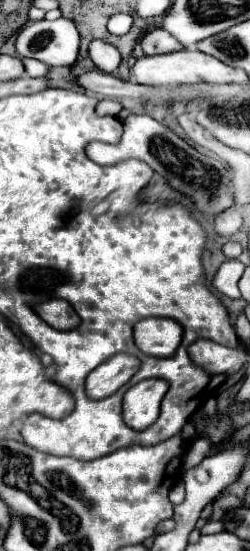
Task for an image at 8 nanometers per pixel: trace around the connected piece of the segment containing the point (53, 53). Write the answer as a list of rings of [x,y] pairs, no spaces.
[[[70,19],[36,21],[20,29],[16,39],[16,51],[20,57],[38,59],[50,67],[72,65],[78,57],[80,35]]]

